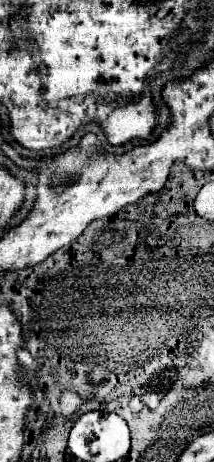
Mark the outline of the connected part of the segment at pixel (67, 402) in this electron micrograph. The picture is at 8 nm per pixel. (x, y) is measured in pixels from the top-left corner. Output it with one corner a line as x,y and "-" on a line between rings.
62,392
62,398
60,398
61,414
67,416
69,411
76,409
80,405
80,399
76,392

